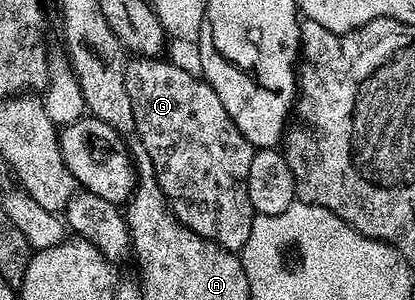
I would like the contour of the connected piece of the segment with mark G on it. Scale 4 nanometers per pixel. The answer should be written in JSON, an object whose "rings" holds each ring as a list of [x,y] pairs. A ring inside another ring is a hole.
{"rings":[[[132,56],[125,61],[126,96],[130,96],[130,108],[134,110],[135,137],[140,138],[148,153],[147,161],[152,167],[152,175],[164,193],[172,215],[186,228],[190,228],[190,232],[198,232],[198,236],[222,248],[239,252],[246,244],[254,217],[246,188],[246,176],[250,172],[254,148],[246,136],[238,132],[226,108],[222,108],[218,92],[214,92],[214,88],[203,77],[195,73],[192,75],[184,69],[188,68],[160,56]]]}

